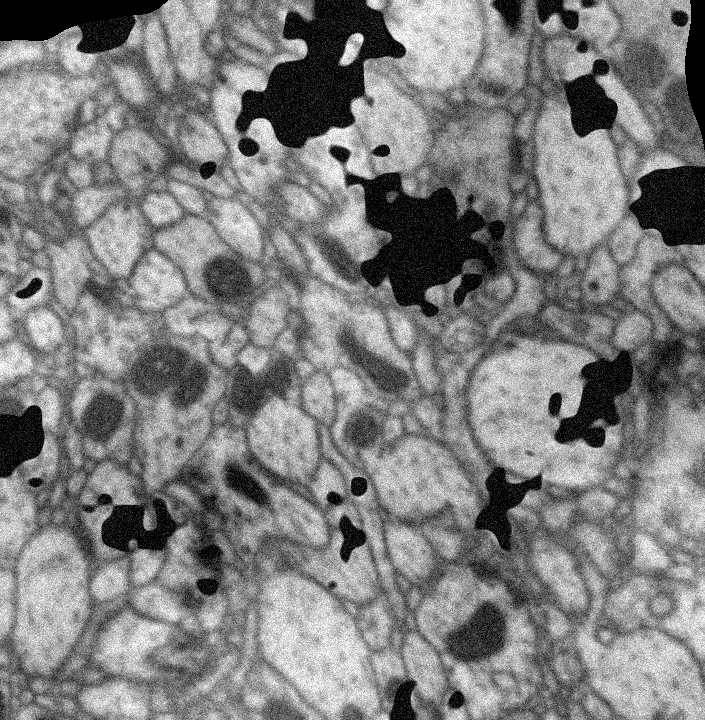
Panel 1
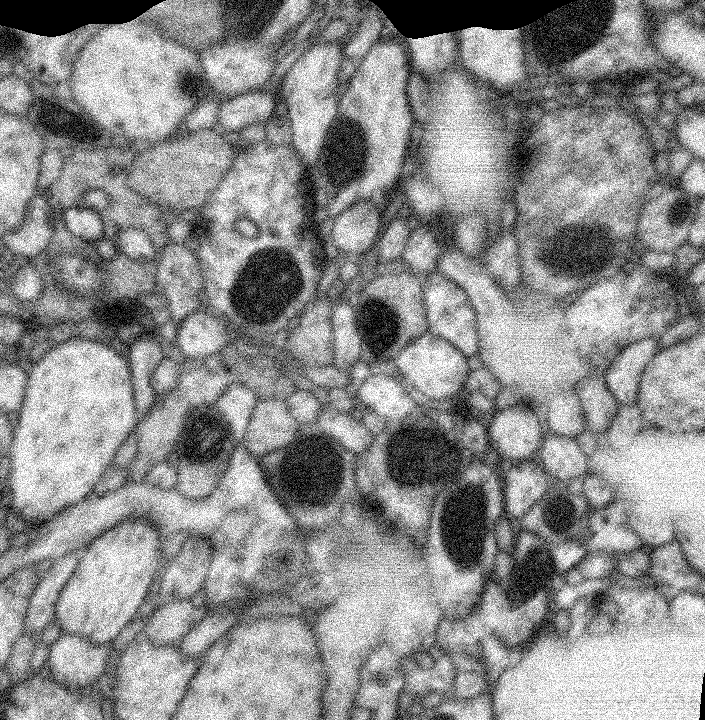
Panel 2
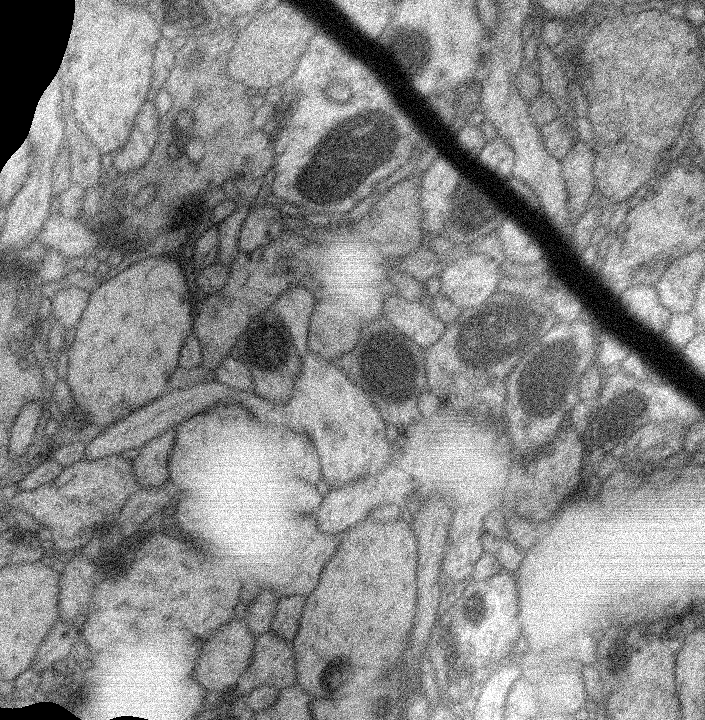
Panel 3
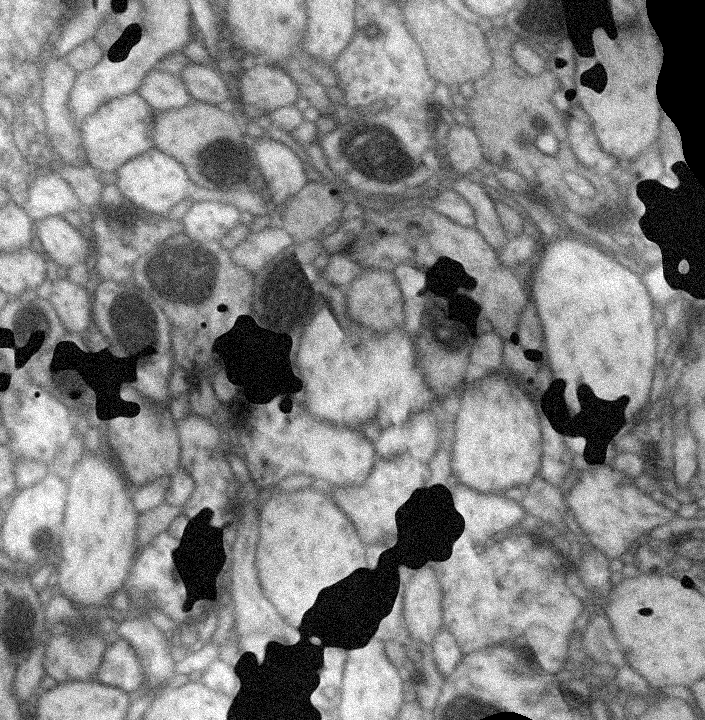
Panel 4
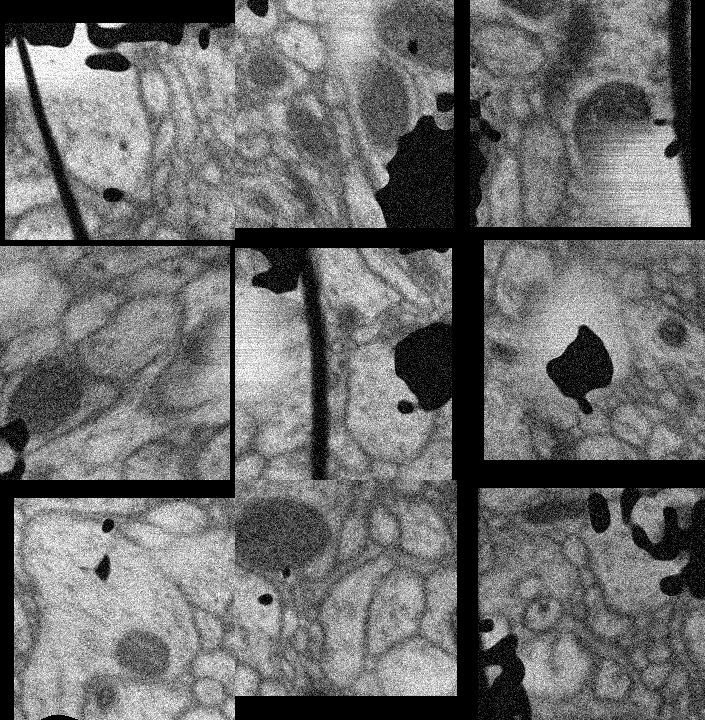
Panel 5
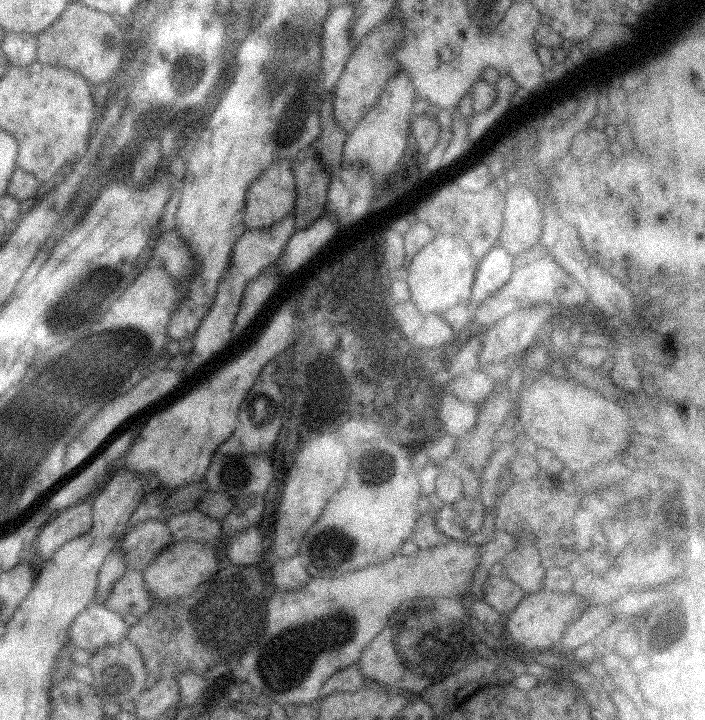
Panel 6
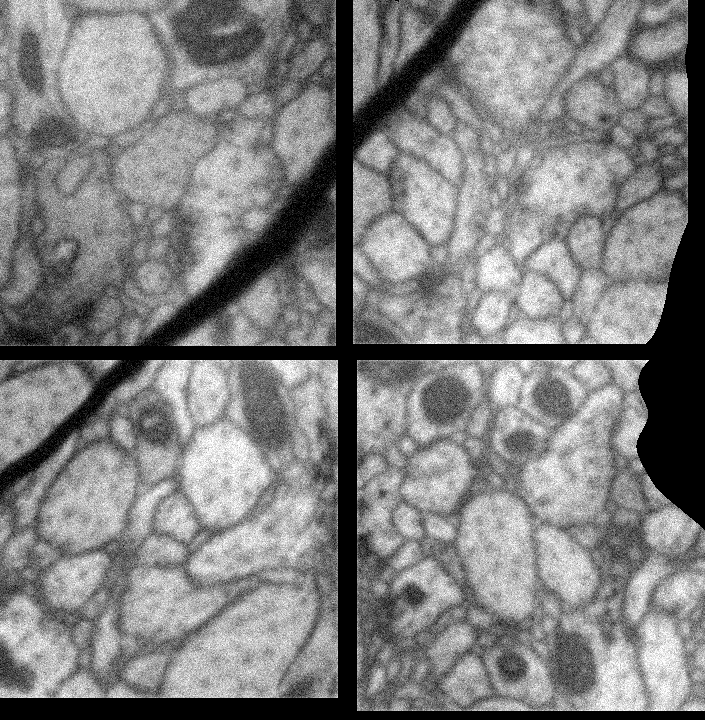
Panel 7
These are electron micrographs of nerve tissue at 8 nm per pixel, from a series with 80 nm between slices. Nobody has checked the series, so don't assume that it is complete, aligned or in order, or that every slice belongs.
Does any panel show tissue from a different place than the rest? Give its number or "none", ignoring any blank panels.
6

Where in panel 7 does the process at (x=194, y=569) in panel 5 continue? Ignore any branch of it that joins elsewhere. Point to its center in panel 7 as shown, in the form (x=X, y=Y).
(x=162, y=605)

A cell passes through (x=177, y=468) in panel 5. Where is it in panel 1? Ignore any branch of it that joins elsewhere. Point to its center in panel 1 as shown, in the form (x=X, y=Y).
(x=327, y=484)

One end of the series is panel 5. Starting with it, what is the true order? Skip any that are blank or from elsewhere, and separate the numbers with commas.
5, 2, 3, 4, 7, 1

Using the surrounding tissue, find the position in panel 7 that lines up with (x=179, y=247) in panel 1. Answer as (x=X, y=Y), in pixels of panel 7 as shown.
(x=363, y=199)

